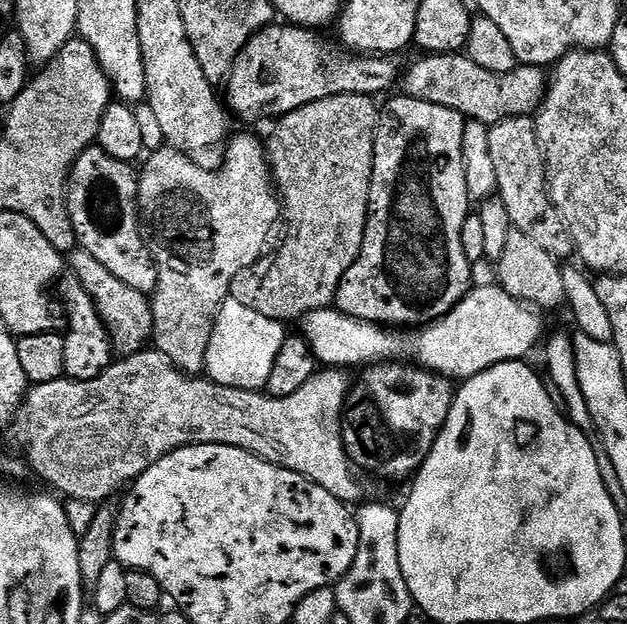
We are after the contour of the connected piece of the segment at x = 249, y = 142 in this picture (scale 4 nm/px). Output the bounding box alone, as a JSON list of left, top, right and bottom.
[138,136,281,374]

